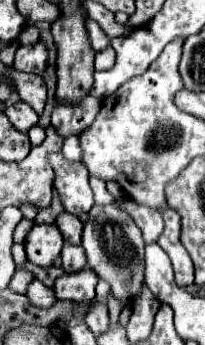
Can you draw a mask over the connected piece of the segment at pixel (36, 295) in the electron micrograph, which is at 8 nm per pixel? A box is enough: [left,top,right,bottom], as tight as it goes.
[27,279,57,307]

